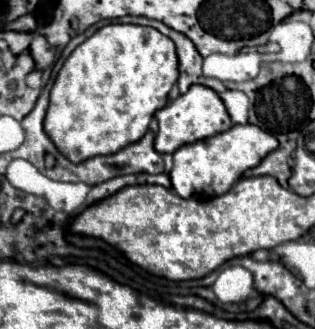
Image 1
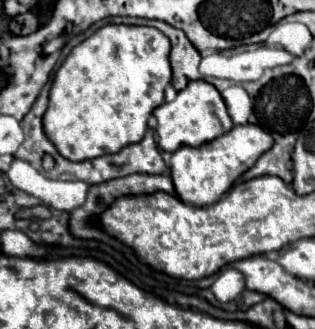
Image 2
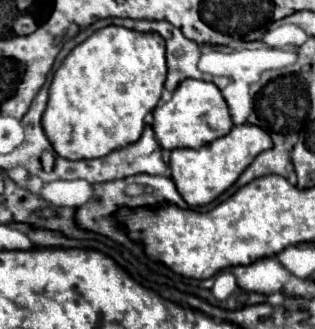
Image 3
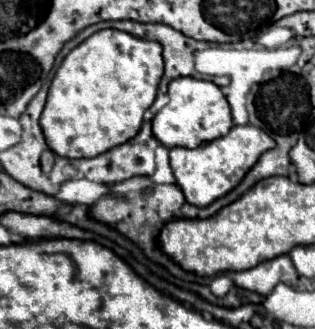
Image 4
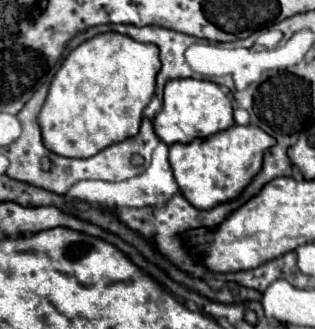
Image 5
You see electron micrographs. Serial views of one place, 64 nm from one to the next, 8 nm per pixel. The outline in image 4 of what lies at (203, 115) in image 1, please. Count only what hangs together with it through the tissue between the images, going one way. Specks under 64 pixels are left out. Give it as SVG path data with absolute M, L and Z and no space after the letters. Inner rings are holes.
M176 78L170 82L168 96L170 102L152 120L152 132L158 138L158 142L166 148L198 148L204 142L212 142L216 138L226 136L234 126L230 106L222 90L214 82L196 78Z

